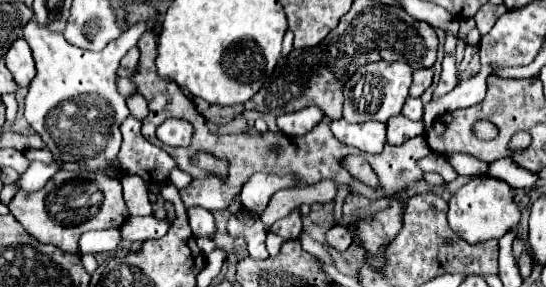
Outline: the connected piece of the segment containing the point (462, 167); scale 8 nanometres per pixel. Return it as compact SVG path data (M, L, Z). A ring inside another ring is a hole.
M447 154L449 164L453 166L460 176L478 177L486 176L489 164L476 159L471 154Z

